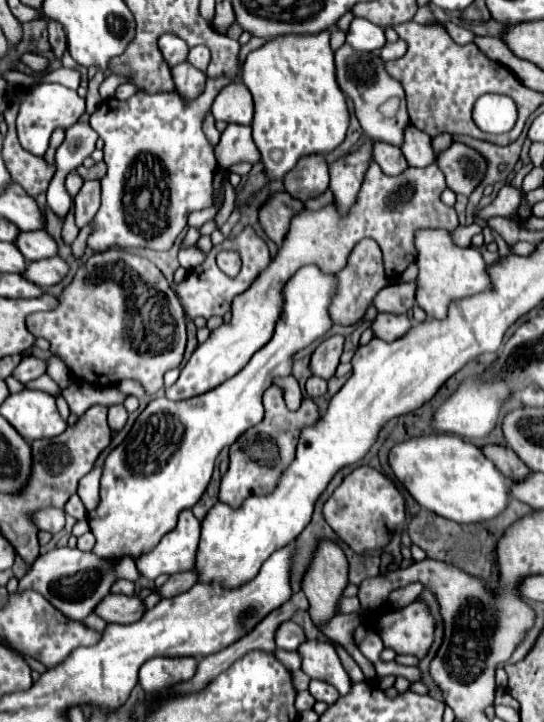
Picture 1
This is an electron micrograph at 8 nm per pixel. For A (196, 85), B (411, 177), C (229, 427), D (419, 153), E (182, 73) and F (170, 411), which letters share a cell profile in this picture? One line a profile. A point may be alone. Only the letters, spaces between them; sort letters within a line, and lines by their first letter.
A E
B
C F
D

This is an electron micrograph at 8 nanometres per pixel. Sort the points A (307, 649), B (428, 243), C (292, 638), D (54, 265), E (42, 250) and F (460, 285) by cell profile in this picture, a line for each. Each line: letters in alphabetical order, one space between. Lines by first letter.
A
B F
C
D
E

